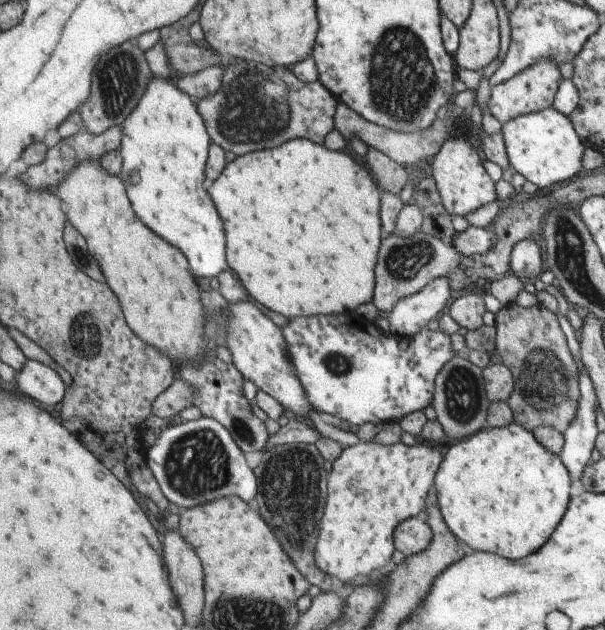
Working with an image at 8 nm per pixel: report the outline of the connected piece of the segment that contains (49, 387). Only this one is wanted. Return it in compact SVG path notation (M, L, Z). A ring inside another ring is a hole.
M31 359L16 372L16 384L21 392L50 410L53 406L61 406L68 390L61 374L55 368Z

